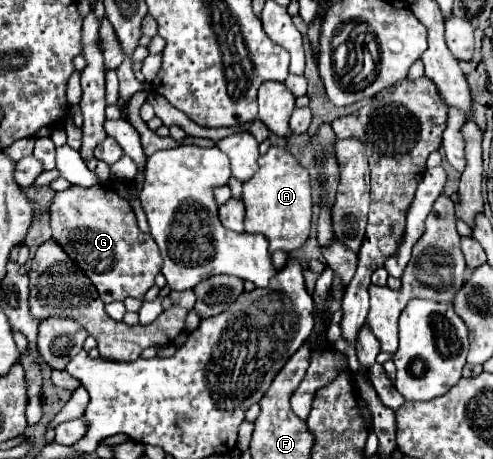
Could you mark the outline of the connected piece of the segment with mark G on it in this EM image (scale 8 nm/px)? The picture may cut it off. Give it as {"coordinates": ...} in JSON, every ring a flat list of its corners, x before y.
{"coordinates":[[70,185,66,191,58,191,50,205,50,229,52,229,52,239,90,277,104,303,122,301,126,297,144,299,146,291,154,285,154,277,162,269,162,257,156,241,152,239,152,235,146,235,138,229,130,203,122,199,114,189]]}

